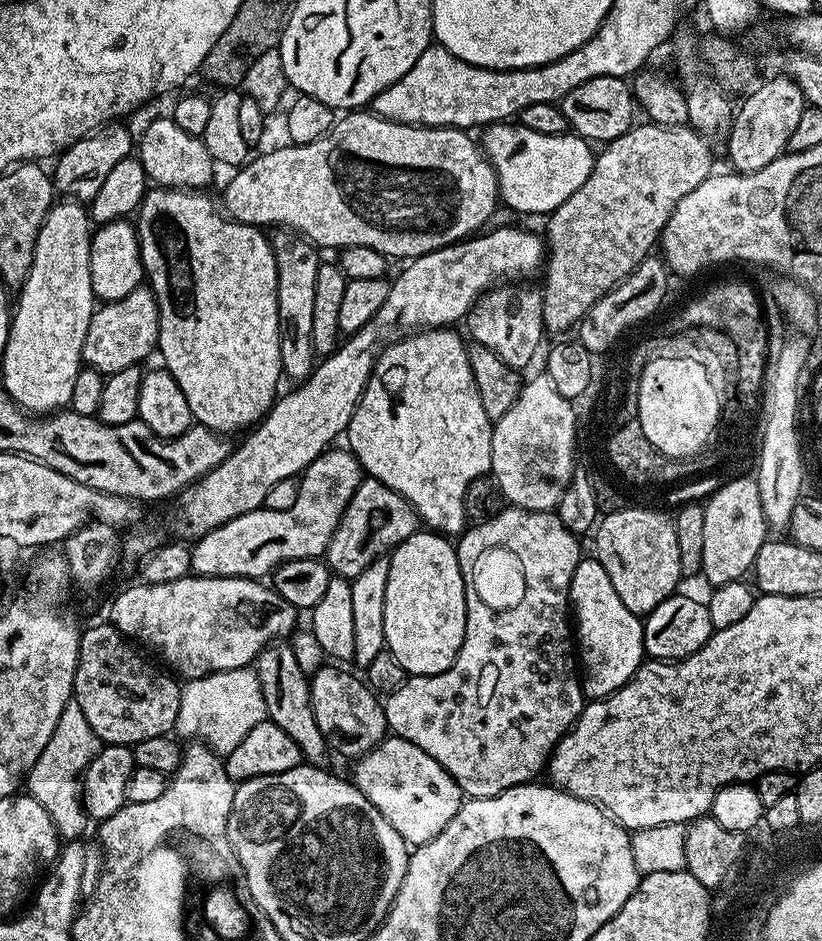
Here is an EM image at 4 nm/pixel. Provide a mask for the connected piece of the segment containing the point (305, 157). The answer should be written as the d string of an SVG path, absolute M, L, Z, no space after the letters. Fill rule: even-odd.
M352 110L347 114L341 115L344 116L335 121L329 132L327 132L322 138L318 138L314 142L309 144L298 144L295 146L287 146L288 148L276 148L273 152L264 152L261 156L253 155L249 159L248 163L235 169L231 173L232 176L228 180L228 185L224 188L224 204L222 200L222 208L225 213L231 219L236 220L239 224L254 224L257 226L265 226L264 224L278 224L274 226L279 226L284 230L291 230L293 233L302 234L303 239L308 241L309 244L315 246L317 249L323 250L323 248L336 248L335 250L343 250L345 248L369 248L370 250L378 250L384 257L393 258L392 256L404 256L403 258L415 258L418 256L425 256L430 254L434 250L439 248L444 248L448 244L454 244L461 240L467 240L473 234L479 233L481 229L485 227L484 223L491 218L492 215L496 212L496 204L498 208L498 197L500 194L500 187L496 181L496 172L492 169L492 164L489 162L487 156L484 154L483 147L479 143L476 144L471 140L469 133L463 128L423 128L421 124L403 124L402 122L394 122L393 120L387 120L381 116L377 116L375 112L371 110Z

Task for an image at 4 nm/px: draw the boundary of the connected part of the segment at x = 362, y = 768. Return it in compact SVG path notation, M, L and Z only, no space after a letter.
M385 735L384 739L371 748L365 756L355 761L355 788L376 807L390 822L409 846L419 846L430 842L458 814L462 803L462 793L458 782L426 754L426 750L418 750L414 742L406 742L401 736Z

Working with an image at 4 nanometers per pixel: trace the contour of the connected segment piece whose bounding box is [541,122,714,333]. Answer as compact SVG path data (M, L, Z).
M651 122L637 123L626 134L607 141L599 149L590 178L582 182L566 200L553 211L547 220L547 254L544 263L543 322L549 332L562 332L570 326L575 327L610 290L637 268L657 247L658 237L663 232L674 206L682 202L690 190L699 186L707 176L713 175L712 148L707 139L691 126L682 128L663 128Z

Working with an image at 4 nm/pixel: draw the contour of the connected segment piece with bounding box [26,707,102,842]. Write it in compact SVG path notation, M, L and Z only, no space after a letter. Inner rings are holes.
M66 707L62 710L62 718L58 718L58 726L54 726L54 734L42 750L38 762L28 771L26 777L27 791L50 814L56 831L68 842L76 842L90 825L90 817L82 805L82 792L78 787L78 778L90 766L92 759L99 754L102 742L90 730L90 722L86 722L86 714L78 707ZM72 716L72 764L68 764L68 723Z

